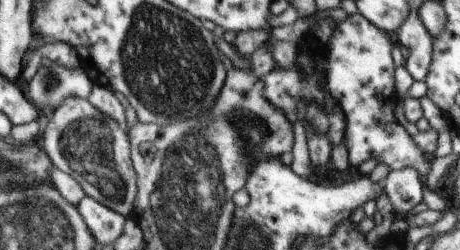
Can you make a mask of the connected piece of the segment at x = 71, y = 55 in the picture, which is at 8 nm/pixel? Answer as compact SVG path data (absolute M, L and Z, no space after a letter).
M65 40L53 42L41 45L31 52L20 77L26 81L32 79L40 64L48 59L58 62L58 64L64 64L66 68L79 68L81 64L78 53Z

